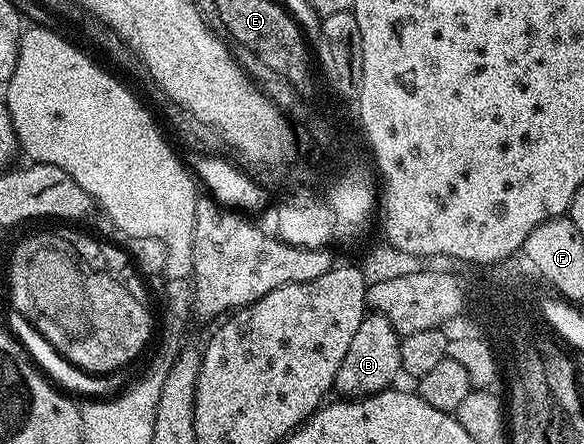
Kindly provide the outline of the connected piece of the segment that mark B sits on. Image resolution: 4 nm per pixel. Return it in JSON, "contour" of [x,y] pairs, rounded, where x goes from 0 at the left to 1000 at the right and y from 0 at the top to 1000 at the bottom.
{"contour":[[[640,700],[630,703],[618,736],[611,736],[611,755],[604,755],[604,773],[598,773],[598,791],[591,791],[591,809],[584,809],[572,883],[594,899],[613,899],[671,874],[678,865],[676,847],[687,840],[685,766],[685,750],[676,743],[673,727],[666,727],[666,718]]]}

